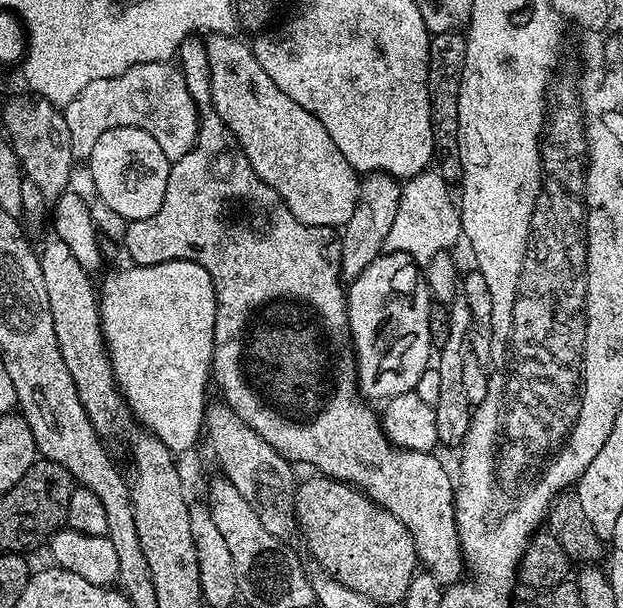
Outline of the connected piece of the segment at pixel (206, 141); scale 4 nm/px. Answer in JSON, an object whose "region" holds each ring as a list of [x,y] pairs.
{"region":[[[198,35],[184,38],[182,46],[178,48],[176,61],[188,91],[194,96],[195,105],[201,110],[198,139],[193,149],[171,164],[164,201],[156,215],[140,217],[127,224],[124,238],[127,255],[134,265],[155,261],[200,263],[200,267],[208,271],[216,291],[212,377],[216,385],[218,381],[221,400],[225,405],[232,407],[232,411],[236,411],[236,415],[240,415],[240,419],[244,419],[244,423],[248,423],[248,427],[252,427],[252,431],[256,431],[256,435],[260,435],[260,439],[264,439],[264,443],[268,443],[268,447],[275,449],[285,461],[299,466],[311,465],[314,468],[311,470],[319,474],[336,481],[345,481],[396,515],[396,519],[400,519],[400,523],[404,523],[412,535],[421,568],[431,573],[439,586],[449,587],[461,582],[464,562],[454,518],[456,481],[451,470],[449,473],[434,453],[399,449],[397,445],[390,444],[382,432],[379,414],[369,409],[371,406],[363,400],[359,390],[353,384],[338,385],[338,369],[330,354],[330,348],[334,345],[332,338],[294,337],[298,333],[294,325],[278,329],[277,323],[270,321],[262,329],[261,323],[254,321],[261,309],[277,301],[299,301],[326,321],[345,322],[346,299],[340,280],[342,242],[339,234],[328,227],[300,223],[296,215],[288,211],[280,195],[276,195],[276,191],[272,191],[272,187],[268,187],[268,183],[256,175],[238,148],[237,141],[231,138],[228,127],[211,107],[205,40]]]}

